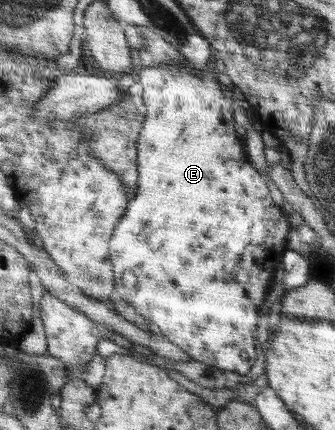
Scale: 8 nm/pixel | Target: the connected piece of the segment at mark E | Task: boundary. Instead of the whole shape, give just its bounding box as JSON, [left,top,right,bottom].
[109,63,288,375]

